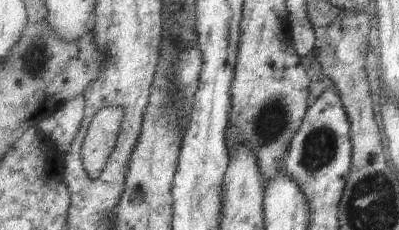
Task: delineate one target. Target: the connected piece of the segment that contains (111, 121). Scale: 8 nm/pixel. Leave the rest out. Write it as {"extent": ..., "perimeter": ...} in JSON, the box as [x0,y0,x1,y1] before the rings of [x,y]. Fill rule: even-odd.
{"extent":[82,109,124,177],"perimeter":[[[102,109],[95,113],[82,149],[82,160],[91,177],[99,177],[115,149],[124,112]]]}

